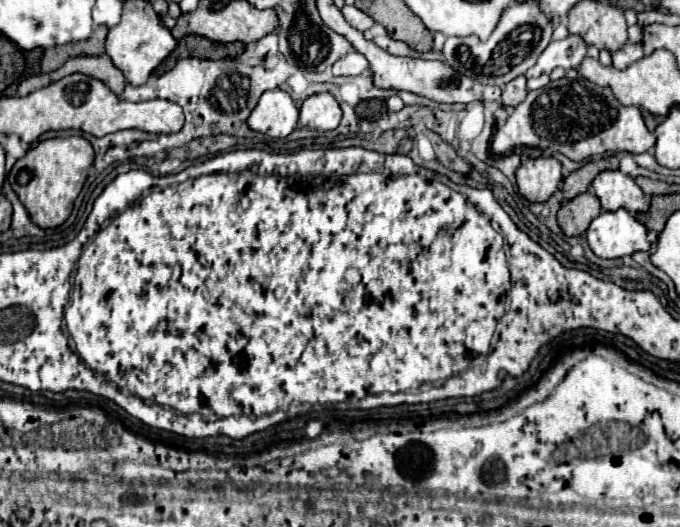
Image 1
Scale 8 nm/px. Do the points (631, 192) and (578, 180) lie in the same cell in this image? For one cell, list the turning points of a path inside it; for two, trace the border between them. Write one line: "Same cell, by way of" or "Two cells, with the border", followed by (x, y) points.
Two cells, with the border (591, 190), (593, 181), (595, 180), (595, 177), (599, 175), (599, 173), (602, 173), (606, 170), (619, 170)

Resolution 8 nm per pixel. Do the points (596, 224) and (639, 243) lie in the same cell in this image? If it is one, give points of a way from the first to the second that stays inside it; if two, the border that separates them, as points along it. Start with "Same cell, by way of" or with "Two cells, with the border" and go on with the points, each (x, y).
Same cell, by way of (604, 230), (637, 236)

